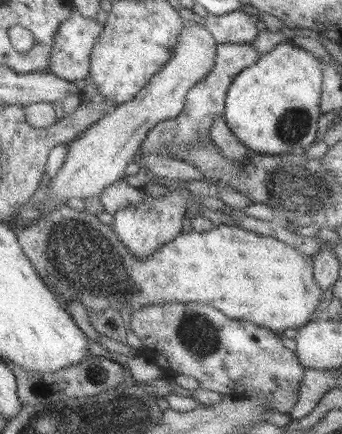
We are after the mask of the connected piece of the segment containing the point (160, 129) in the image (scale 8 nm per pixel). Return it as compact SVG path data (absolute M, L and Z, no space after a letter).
M250 43L217 44L214 66L207 75L204 75L203 79L189 90L183 112L178 117L159 122L151 129L147 139L143 140L138 149L135 161L145 154L169 155L169 143L175 143L175 145L196 144L212 140L210 139L212 121L215 117L221 117L225 113L226 97L233 78L245 68L251 67L256 61L259 61L261 56Z

